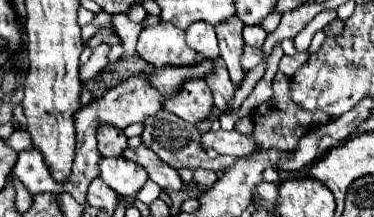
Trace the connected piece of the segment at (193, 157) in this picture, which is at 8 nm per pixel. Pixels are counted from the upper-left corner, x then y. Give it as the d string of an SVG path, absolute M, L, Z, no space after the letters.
M158 111L158 115L154 117L146 117L146 123L144 123L144 131L140 135L142 143L152 149L164 163L168 163L170 167L174 169L182 169L182 167L188 167L188 169L212 169L216 173L224 171L226 167L230 167L230 163L238 161L234 157L228 157L228 155L218 155L218 157L210 157L204 149L200 149L200 135L198 133L190 133L190 131L198 131L196 125L190 125L186 123L184 119L178 119L174 113L168 113L168 111Z

